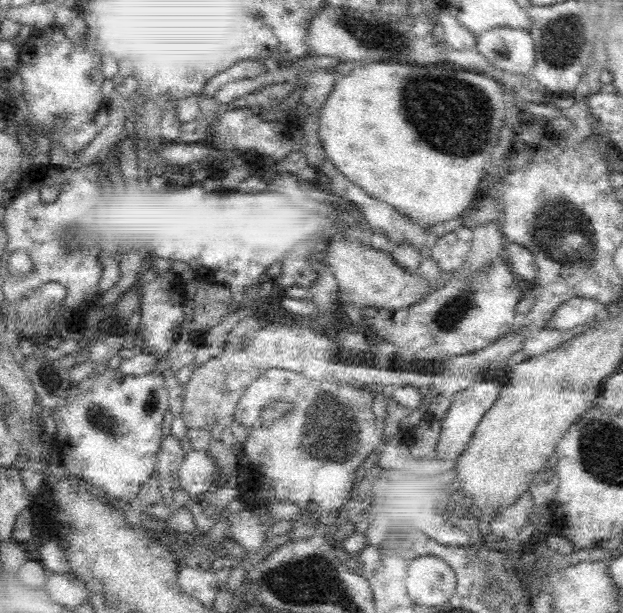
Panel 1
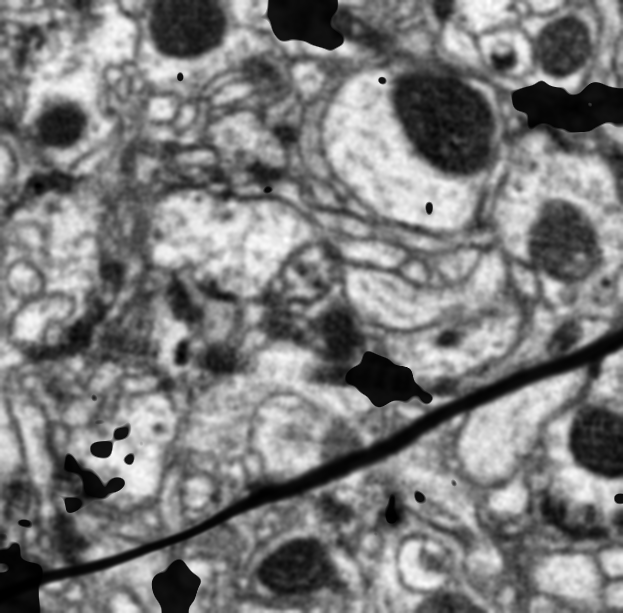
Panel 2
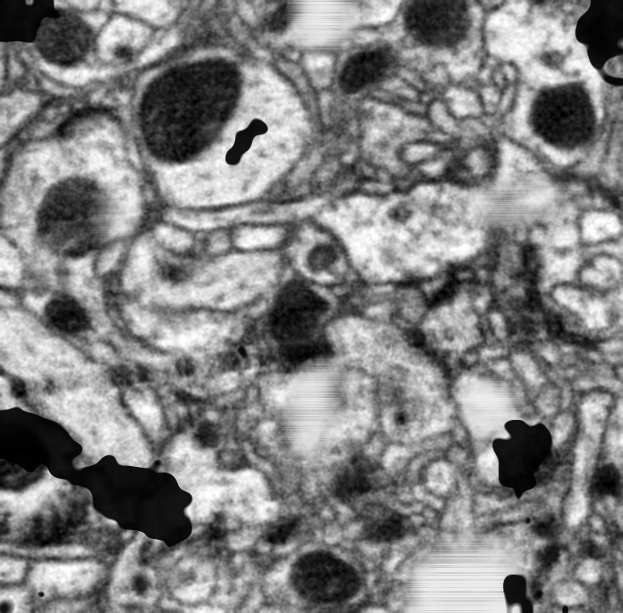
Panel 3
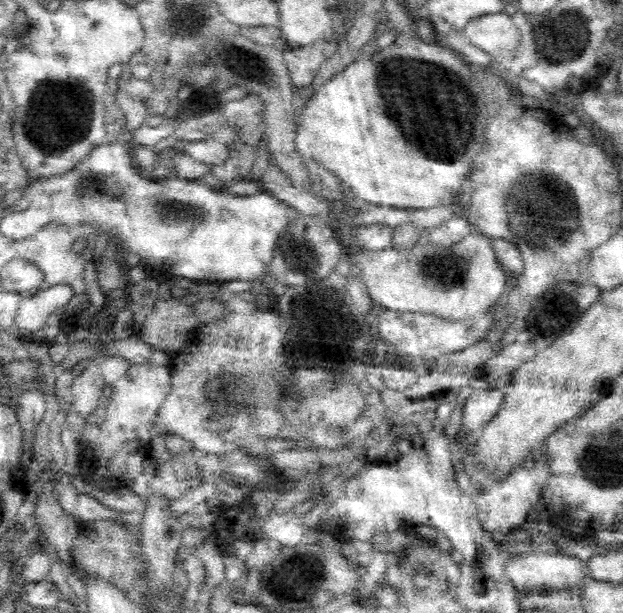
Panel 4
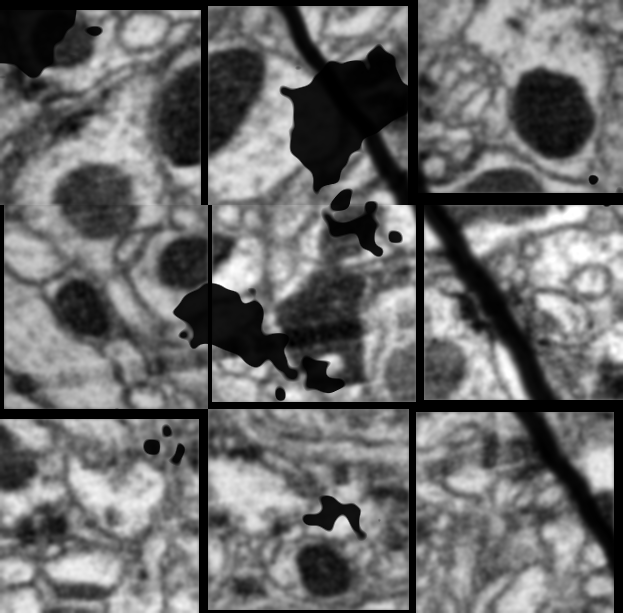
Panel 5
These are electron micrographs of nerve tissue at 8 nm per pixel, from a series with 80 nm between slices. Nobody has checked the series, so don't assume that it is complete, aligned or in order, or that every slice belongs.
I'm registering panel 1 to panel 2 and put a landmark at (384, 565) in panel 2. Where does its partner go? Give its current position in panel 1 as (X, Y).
(391, 582)

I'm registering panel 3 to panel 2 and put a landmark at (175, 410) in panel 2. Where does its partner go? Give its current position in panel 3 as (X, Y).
(456, 387)

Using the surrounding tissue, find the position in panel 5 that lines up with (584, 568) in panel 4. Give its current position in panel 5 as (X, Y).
(35, 574)

